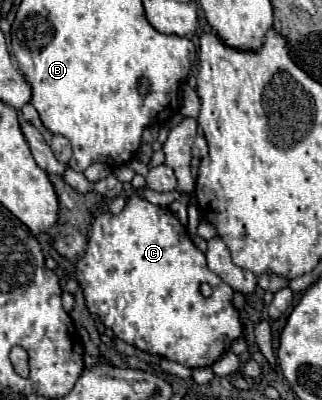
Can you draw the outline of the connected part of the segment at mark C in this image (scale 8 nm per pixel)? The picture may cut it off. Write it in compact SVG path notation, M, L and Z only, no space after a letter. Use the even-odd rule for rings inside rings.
M137 194L127 200L121 214L113 216L105 212L93 220L87 252L77 262L77 280L83 288L87 310L99 316L117 338L187 368L213 366L213 362L217 362L237 338L245 336L241 312L233 308L231 302L235 290L207 268L205 254L197 250L187 230L169 208L149 204ZM201 282L207 282L213 288L211 298L201 296Z

